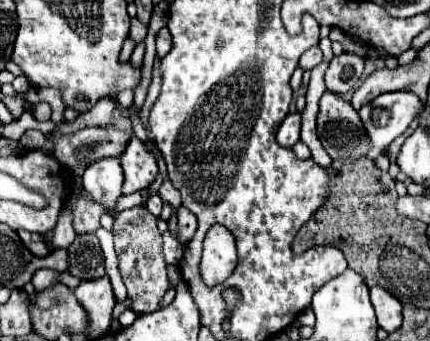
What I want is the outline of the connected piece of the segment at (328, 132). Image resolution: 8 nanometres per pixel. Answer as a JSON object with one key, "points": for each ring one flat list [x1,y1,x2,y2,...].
{"points":[[325,91,319,101,319,115,317,115,317,135,323,145,323,149,333,159,359,159,367,153,367,139,365,129,361,127,361,119,357,111,351,107,351,103,343,101,341,95]]}

